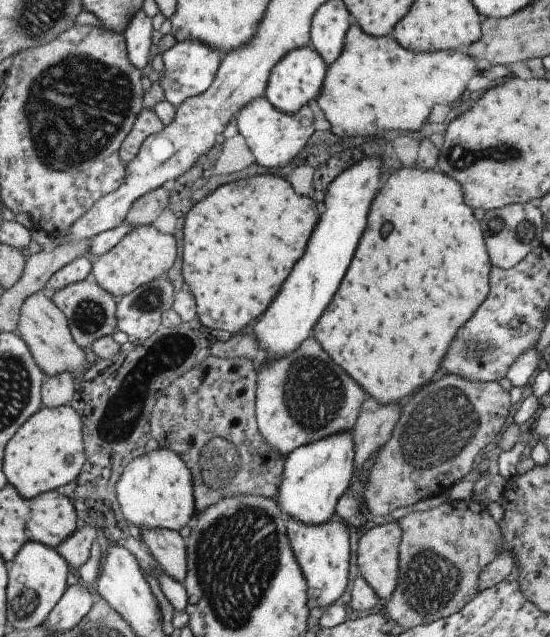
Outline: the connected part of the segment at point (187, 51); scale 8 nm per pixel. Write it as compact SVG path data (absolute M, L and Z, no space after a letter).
M188 38L175 42L172 47L161 53L163 67L159 72L160 85L164 91L165 100L173 106L177 106L186 98L202 93L214 79L221 53L212 46L202 43L200 40Z

